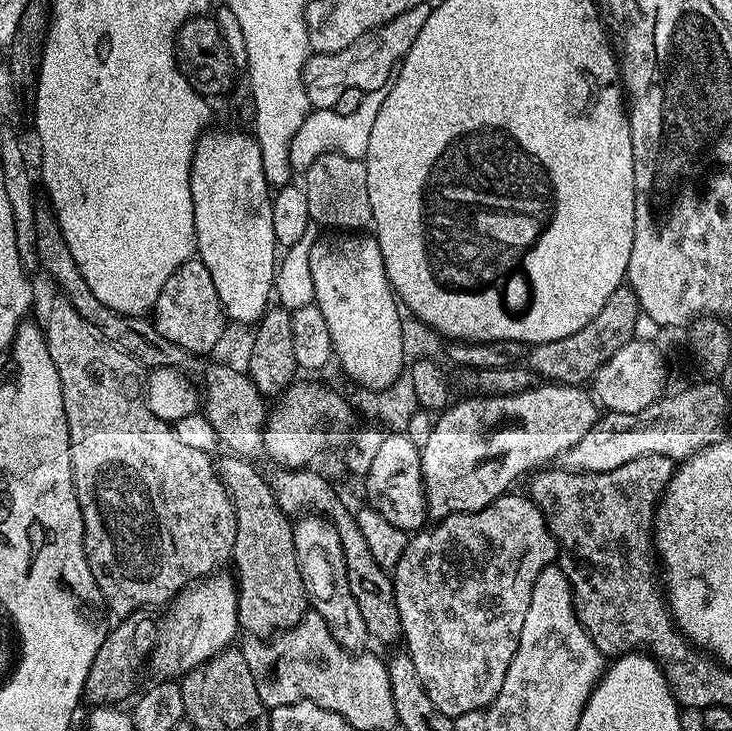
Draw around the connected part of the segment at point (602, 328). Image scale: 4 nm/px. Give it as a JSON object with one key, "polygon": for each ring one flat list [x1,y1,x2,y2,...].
{"polygon":[[622,286,610,294,606,306,602,306,602,310,598,310,598,314,590,318,582,330,567,338,558,338,558,342,531,345,526,352,527,367,548,382,583,385,595,375,598,366,605,364,613,354,622,350,622,346,626,346,626,342,634,339,635,318,640,312,640,303,632,289]]}

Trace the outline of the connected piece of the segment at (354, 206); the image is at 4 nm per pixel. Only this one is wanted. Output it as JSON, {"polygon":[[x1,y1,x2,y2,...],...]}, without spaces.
{"polygon":[[338,152,323,153,302,172,302,178,306,206,310,206,310,214,317,225,325,224,328,230,364,230,372,224,363,159,355,160]]}

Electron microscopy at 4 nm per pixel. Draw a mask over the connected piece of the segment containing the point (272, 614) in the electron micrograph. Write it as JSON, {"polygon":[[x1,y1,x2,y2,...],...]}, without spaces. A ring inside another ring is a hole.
{"polygon":[[227,454,218,460,220,480,228,487,232,505,236,511,236,537,230,560,236,563,236,601,238,602,239,627,248,631,252,638,267,638,286,628,293,628,309,611,308,595,302,586,302,574,298,574,298,558,292,537,293,521,276,505,272,485,251,463,251,459,235,454]]}

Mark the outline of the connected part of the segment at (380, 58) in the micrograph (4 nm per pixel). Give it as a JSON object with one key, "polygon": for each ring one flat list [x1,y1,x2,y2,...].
{"polygon":[[427,3,414,6,414,10,398,14,398,18,375,28,358,42,346,46,346,50,338,50,334,54,318,52,309,55,304,67,304,85,309,105,313,109,335,109,339,96,345,90,357,88,369,93,383,89,393,79,400,61,410,50,410,46,414,46,414,38,418,38,422,26,426,26,429,11]]}

